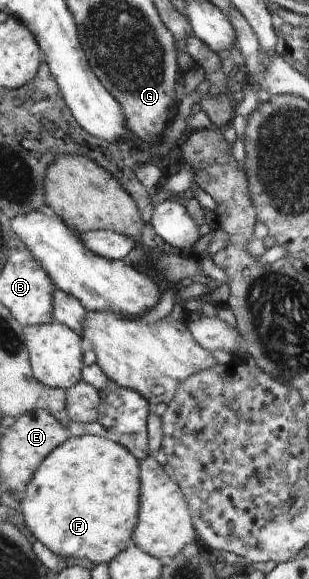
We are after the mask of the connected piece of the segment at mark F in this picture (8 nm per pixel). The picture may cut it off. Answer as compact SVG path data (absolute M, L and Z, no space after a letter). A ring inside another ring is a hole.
M71 435L67 442L63 442L61 446L57 447L55 451L51 453L40 464L38 471L32 478L31 483L26 487L26 499L21 507L20 511L23 514L27 527L31 530L31 533L41 541L43 545L46 545L55 555L63 557L65 559L69 557L75 557L75 559L89 559L91 563L109 563L115 557L122 553L126 549L127 545L132 543L136 526L139 523L140 513L140 460L135 457L123 444L119 444L109 438L108 435L103 436L75 436Z

